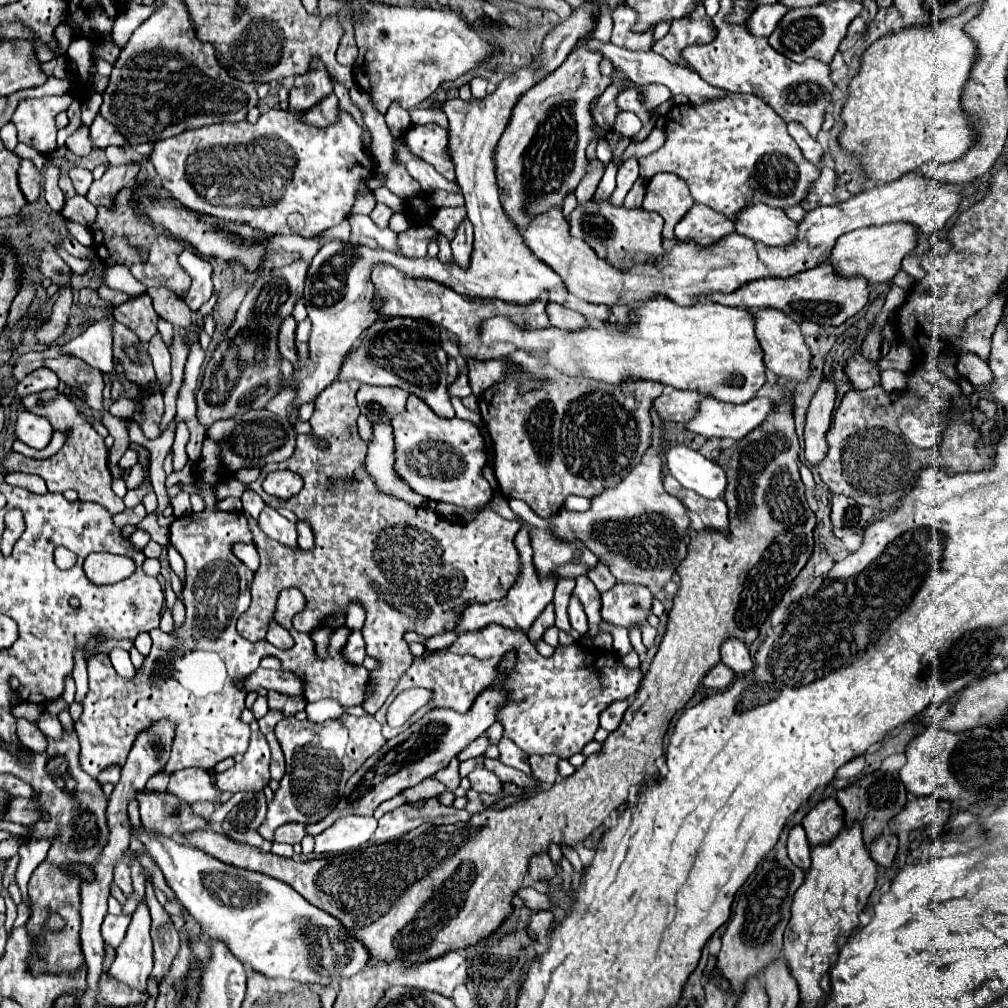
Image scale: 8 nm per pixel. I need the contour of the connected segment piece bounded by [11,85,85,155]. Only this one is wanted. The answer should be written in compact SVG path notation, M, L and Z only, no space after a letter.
M75 85L73 93L55 95L55 97L27 97L21 99L11 123L17 127L17 139L19 143L35 147L39 153L47 155L57 149L55 137L55 117L61 111L67 111L73 99L83 99L83 85Z

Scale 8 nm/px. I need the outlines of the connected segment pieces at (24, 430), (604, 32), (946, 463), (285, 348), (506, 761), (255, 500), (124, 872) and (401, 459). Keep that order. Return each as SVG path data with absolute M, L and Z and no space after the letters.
M21 411L15 421L15 437L33 449L45 449L53 435L53 427L45 417Z
M603 9L601 11L603 15L597 17L597 25L595 25L595 31L589 35L593 39L599 39L599 41L609 41L609 35L611 35L611 27L613 27L613 21L611 21L611 15Z
M871 387L865 391L853 389L843 397L825 435L829 451L823 463L815 465L821 481L831 489L831 493L843 493L855 499L859 505L891 511L899 499L909 493L909 477L911 485L915 485L915 477L925 467L941 467L959 473L981 471L989 465L991 459L981 459L975 449L977 437L973 435L973 427L963 423L955 411L943 417L945 433L943 441L935 449L919 449L905 441L897 427L897 417L915 401L917 399L913 399L913 395L907 391L885 393L881 387Z
M289 315L289 319L285 319L285 323L281 323L279 327L277 347L285 359L289 359L295 367L299 367L299 359L295 353L295 327L297 327L297 321L293 319L293 315Z
M501 737L501 741L499 741L497 747L499 747L499 761L501 761L503 765L509 765L509 767L513 767L513 769L519 769L519 771L523 771L525 775L531 773L531 767L529 767L529 761L527 761L525 751L521 751L519 747L515 747L511 739Z
M245 489L245 493L241 495L241 501L243 501L243 509L245 509L245 511L249 511L255 519L259 517L261 507L265 507L263 499L261 499L255 491L251 491L251 489Z
M121 861L113 867L113 883L123 891L123 893L131 893L133 887L131 887L131 869Z
M409 395L407 407L401 415L393 417L393 435L397 441L397 475L421 497L431 501L443 501L451 505L459 505L465 509L477 509L483 507L491 499L491 487L481 477L481 467L485 465L485 443L483 437L471 421L463 419L441 419L437 417L425 401L421 401L415 395Z

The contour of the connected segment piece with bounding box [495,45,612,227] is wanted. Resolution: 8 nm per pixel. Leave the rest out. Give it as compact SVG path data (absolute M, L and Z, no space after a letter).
M579 47L567 57L567 61L549 73L541 83L531 87L515 105L511 121L497 145L495 163L497 163L497 185L499 197L505 213L519 227L529 225L529 221L551 209L553 205L563 205L563 199L569 191L573 191L585 175L587 157L585 149L595 137L605 137L605 129L597 125L589 113L589 105L595 97L599 97L612 82L612 76L599 73L601 55Z

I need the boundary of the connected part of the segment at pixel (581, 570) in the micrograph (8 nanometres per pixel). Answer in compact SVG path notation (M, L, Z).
M533 529L533 551L535 551L535 565L537 571L547 575L559 577L579 577L587 575L591 567L597 565L597 557L583 545L583 543L559 543L547 531Z

